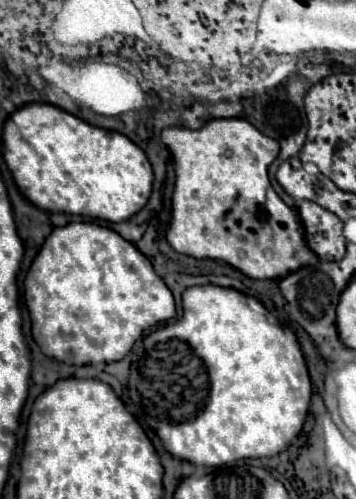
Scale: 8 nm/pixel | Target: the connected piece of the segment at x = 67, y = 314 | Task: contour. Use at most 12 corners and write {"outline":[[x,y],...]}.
{"outline":[[55,227],[27,271],[31,333],[69,365],[121,361],[175,317],[113,229]]}

